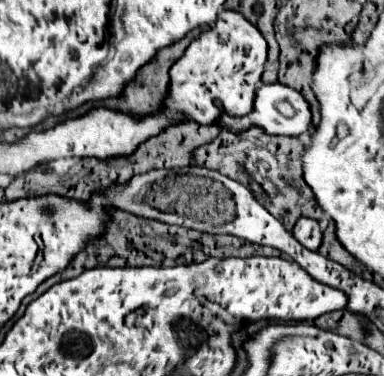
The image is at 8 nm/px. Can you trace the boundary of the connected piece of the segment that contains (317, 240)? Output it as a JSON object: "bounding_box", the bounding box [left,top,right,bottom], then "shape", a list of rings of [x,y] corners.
{"bounding_box":[292,217,322,251],"shape":[[[302,217],[302,219],[294,225],[292,233],[294,233],[294,237],[296,237],[306,249],[318,251],[320,243],[322,243],[322,229],[320,229],[318,221]]]}

